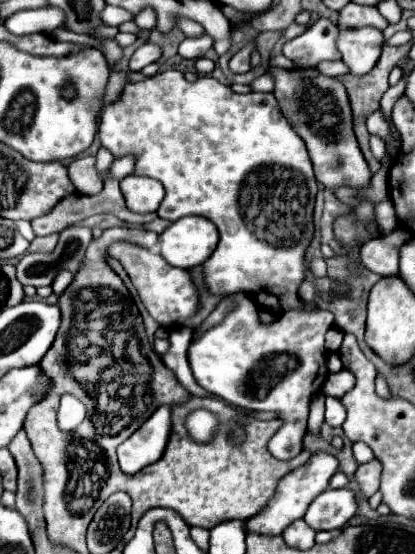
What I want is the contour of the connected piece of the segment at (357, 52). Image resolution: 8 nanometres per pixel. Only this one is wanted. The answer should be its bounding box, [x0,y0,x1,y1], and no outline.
[337,28,383,76]

